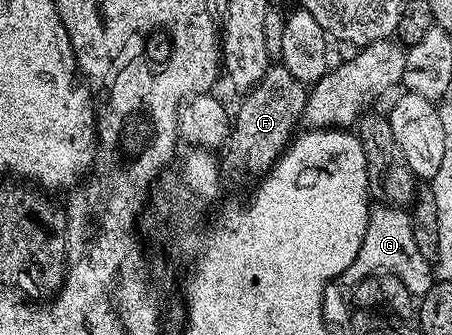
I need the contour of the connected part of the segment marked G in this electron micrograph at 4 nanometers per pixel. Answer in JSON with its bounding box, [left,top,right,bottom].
[342,205,433,298]

